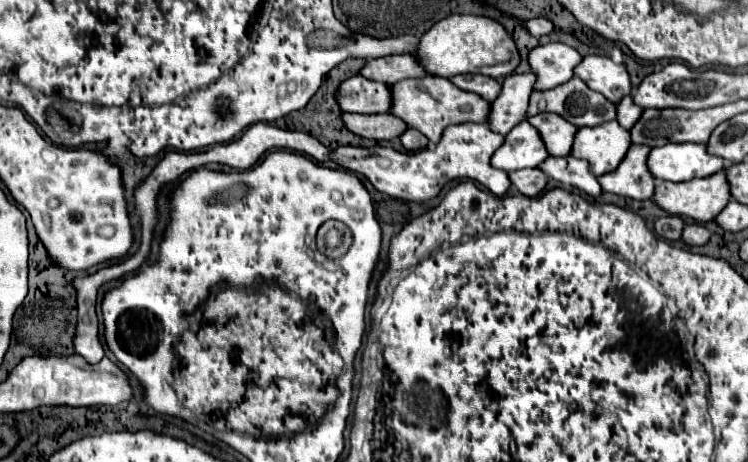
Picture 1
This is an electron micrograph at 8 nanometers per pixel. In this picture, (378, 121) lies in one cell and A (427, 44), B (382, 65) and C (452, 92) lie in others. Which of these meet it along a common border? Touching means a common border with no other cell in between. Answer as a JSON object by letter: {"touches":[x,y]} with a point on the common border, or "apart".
{"A":"apart","B":"apart","C":{"touches":[399,118]}}

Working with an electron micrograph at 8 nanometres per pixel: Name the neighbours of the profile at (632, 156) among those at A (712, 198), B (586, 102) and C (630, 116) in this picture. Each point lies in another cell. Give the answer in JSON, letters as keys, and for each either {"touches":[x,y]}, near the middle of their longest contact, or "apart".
{"A":{"touches":[653,190]},"B":"apart","C":"apart"}

